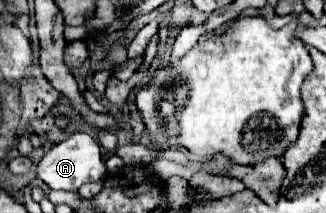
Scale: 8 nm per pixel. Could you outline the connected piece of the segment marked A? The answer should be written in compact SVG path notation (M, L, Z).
M74 132L70 134L64 142L54 144L40 160L36 176L46 182L54 190L68 190L68 192L78 192L80 186L92 184L92 182L102 182L106 178L106 166L100 158L100 144L96 142L94 136L88 132Z

